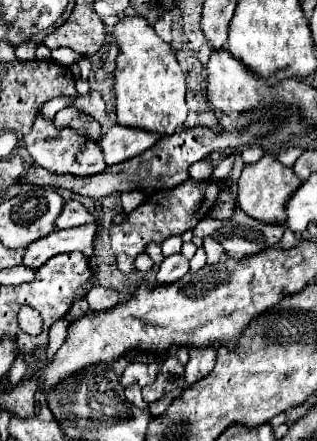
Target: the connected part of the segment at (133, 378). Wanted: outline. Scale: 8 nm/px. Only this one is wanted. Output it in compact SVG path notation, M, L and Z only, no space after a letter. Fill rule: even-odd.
M131 363L131 365L125 367L125 371L121 375L121 385L129 387L129 385L137 383L137 385L145 387L145 385L153 383L153 379L157 379L157 367L159 367L157 363L149 363L149 365Z

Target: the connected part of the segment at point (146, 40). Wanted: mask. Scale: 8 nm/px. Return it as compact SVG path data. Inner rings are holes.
M123 17L115 25L115 39L119 43L119 57L115 67L115 113L117 123L125 127L135 127L159 135L173 135L179 127L183 127L187 117L187 105L185 105L185 75L175 59L175 53L169 43L165 43L155 29L141 17Z

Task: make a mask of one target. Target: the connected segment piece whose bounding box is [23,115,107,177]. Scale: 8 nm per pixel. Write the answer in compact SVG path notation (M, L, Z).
M37 115L35 125L31 129L29 135L23 137L23 143L31 155L31 159L47 169L49 173L71 174L71 175L97 175L101 171L105 171L105 159L101 155L101 149L97 147L97 141L89 141L85 137L81 137L77 131L73 129L61 129L57 131L55 125L51 121L45 121L41 115Z

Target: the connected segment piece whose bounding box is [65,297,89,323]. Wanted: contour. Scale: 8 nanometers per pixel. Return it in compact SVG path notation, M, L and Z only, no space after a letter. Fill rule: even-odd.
M86 297L77 298L73 302L73 305L71 306L71 309L69 309L69 311L65 315L65 319L69 323L72 323L77 318L83 316L87 312L88 308L89 308L89 305L87 303Z

